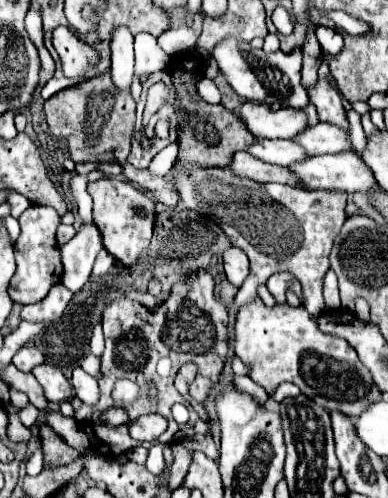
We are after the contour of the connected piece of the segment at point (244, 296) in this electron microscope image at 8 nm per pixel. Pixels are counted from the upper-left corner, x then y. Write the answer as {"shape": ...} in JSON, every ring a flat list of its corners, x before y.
{"shape":[[176,160,172,166,172,184,182,204,188,210,212,218,230,238,232,246,242,248,250,258,250,274,236,294,238,306,252,302,258,284,264,284,271,275,292,272,294,278,302,282,306,298,304,308,312,316,320,316,326,308,322,300,322,278,330,268,328,256,332,244,346,220,346,194,292,190,292,186,284,184,260,184,236,176,230,168,190,168,182,172,180,164,182,162]]}

